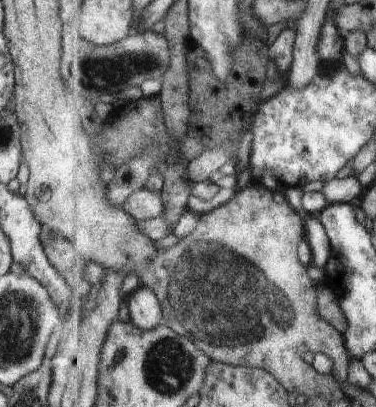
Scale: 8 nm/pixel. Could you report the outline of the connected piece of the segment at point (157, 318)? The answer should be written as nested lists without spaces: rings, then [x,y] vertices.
[[[140,285],[128,297],[128,304],[131,309],[131,320],[142,330],[152,330],[166,322],[163,304],[150,287]]]

